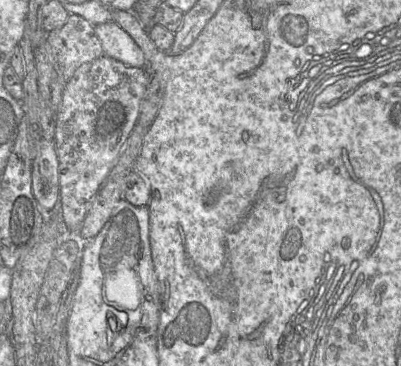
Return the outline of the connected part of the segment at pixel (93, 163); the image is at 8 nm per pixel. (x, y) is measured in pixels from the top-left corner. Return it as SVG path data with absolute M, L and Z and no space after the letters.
M103 55L81 65L66 83L54 144L59 163L59 212L70 232L80 231L94 196L135 128L148 82L148 69L126 66Z

